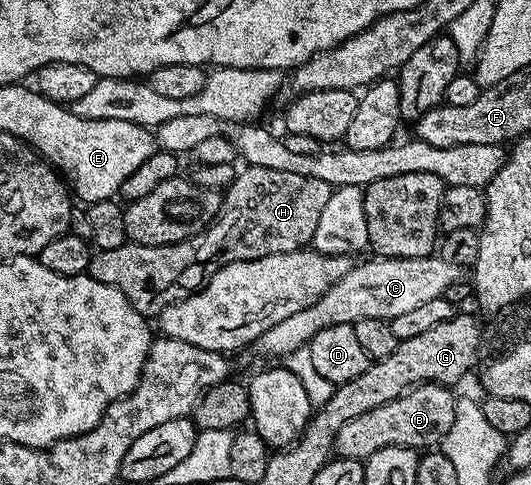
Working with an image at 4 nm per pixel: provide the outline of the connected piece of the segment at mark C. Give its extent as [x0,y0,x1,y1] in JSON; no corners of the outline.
[254,257,464,360]

